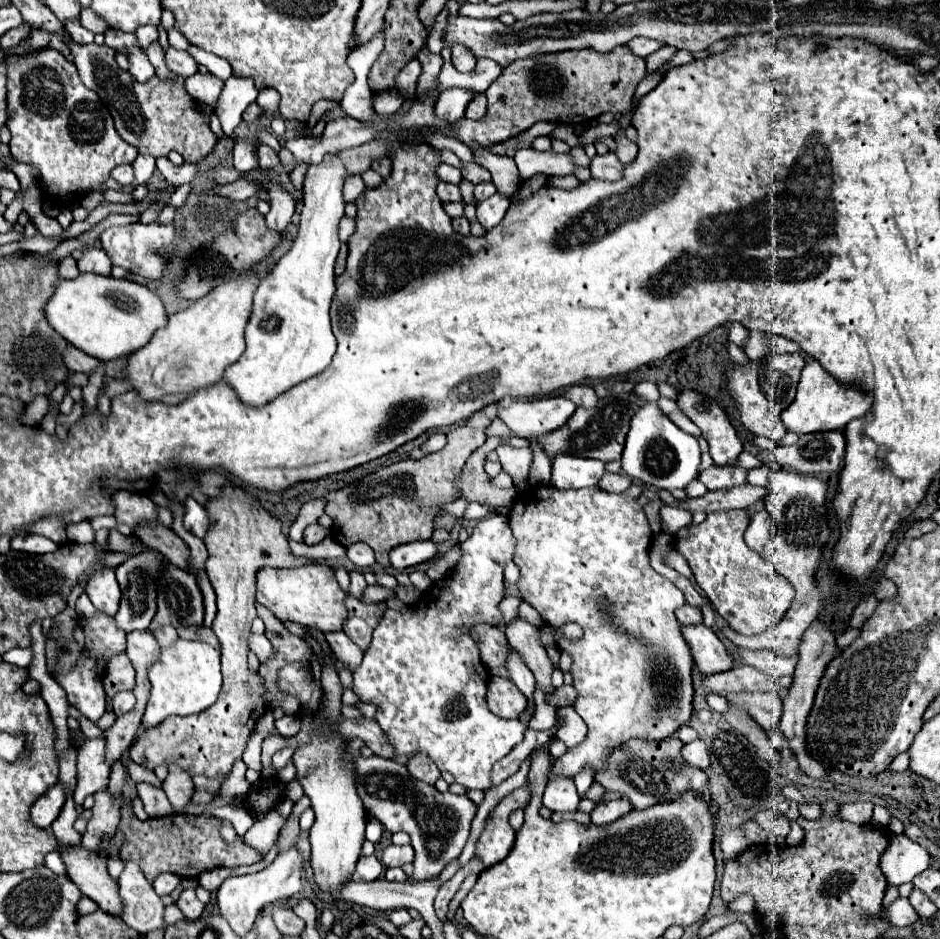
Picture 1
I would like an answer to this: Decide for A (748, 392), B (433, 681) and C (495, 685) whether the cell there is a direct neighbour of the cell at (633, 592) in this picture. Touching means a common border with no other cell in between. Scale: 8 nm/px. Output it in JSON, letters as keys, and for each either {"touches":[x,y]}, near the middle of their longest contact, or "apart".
{"A":"apart","B":{"touches":[513,536]},"C":"apart"}

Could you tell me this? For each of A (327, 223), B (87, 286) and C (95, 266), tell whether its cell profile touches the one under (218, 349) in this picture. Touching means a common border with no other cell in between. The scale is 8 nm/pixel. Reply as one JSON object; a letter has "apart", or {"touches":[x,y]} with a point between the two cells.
{"A":{"touches":[244,331]},"B":{"touches":[151,337]},"C":"apart"}

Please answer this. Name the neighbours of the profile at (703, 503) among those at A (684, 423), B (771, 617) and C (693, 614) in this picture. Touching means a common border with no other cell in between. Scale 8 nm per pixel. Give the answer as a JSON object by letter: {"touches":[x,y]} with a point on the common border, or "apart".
{"A":"apart","B":{"touches":[726,510]},"C":"apart"}

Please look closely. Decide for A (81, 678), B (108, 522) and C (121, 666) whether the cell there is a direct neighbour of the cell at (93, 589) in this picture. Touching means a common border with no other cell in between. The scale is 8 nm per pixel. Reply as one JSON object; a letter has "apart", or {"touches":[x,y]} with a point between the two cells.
{"A":{"touches":[105,612]},"B":"apart","C":"apart"}

